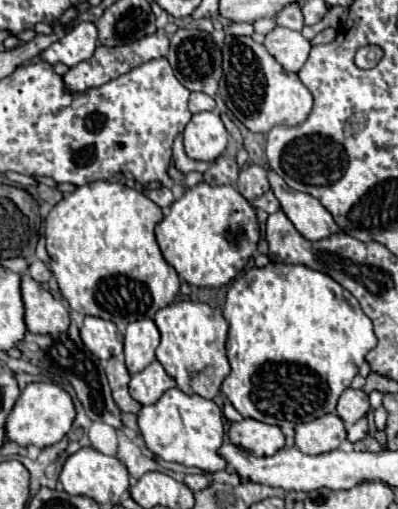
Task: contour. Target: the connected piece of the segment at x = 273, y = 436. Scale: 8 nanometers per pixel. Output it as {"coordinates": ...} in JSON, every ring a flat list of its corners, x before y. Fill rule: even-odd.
{"coordinates":[[252,418,232,422,228,428,228,438,234,446,242,446,254,456,272,456,284,448,284,434,278,426,270,426]]}

